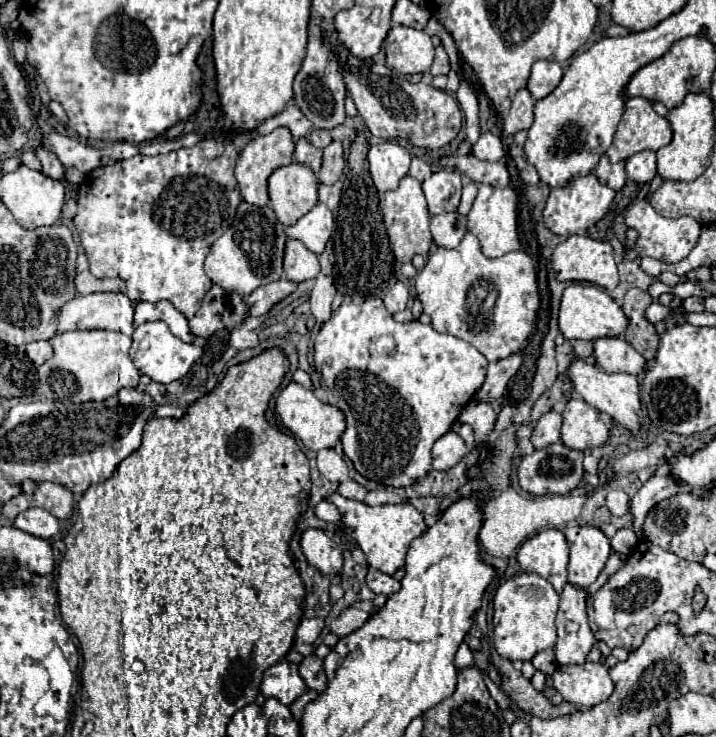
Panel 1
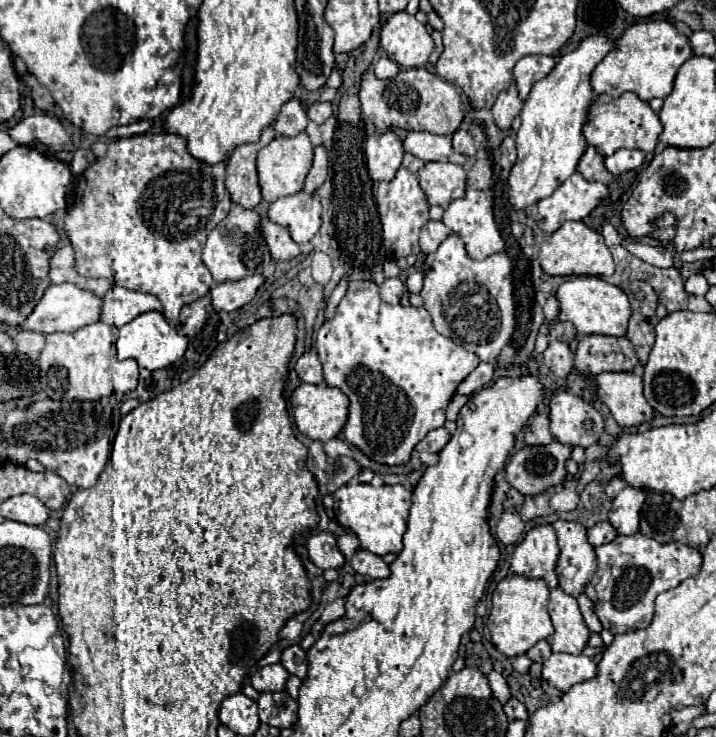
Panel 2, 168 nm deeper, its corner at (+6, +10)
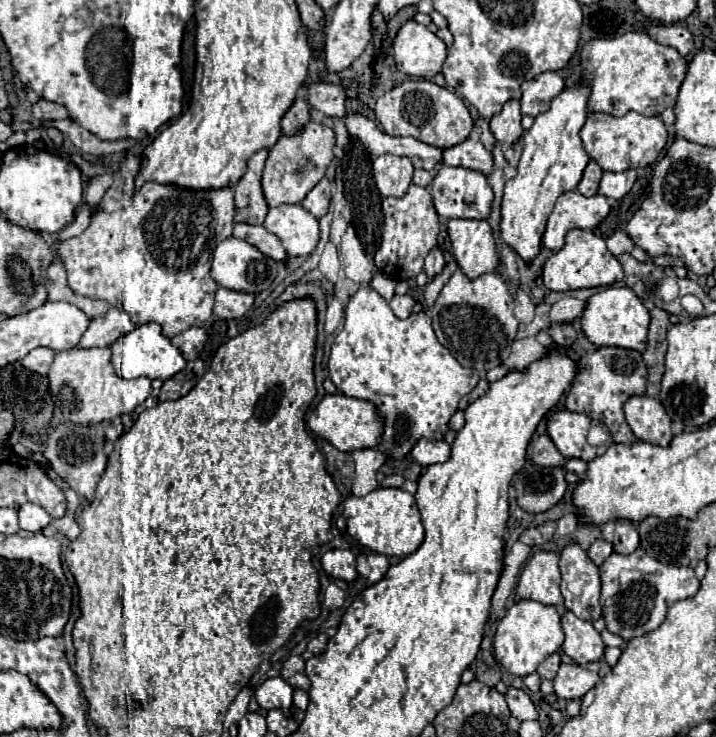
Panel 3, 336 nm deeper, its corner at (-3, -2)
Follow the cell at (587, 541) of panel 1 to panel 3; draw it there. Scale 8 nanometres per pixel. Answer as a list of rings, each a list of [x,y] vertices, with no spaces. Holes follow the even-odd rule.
[[[570,542],[560,552],[560,572],[562,572],[562,596],[566,610],[574,612],[578,618],[594,622],[602,616],[600,606],[600,572],[598,566],[588,558],[586,550]]]

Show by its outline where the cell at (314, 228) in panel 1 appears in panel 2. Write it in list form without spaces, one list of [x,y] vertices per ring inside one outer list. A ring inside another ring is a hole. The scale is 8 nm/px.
[[[305,192],[283,196],[269,204],[267,218],[275,224],[285,226],[291,238],[299,246],[305,246],[321,226],[321,202],[315,194]]]

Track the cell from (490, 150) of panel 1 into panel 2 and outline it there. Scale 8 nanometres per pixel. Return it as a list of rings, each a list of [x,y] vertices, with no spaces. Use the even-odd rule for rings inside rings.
[[[459,128],[453,134],[451,144],[453,144],[453,150],[459,152],[459,154],[463,154],[463,156],[475,156],[475,152],[477,152],[475,142],[473,142],[473,136],[467,130],[463,130],[463,128]]]

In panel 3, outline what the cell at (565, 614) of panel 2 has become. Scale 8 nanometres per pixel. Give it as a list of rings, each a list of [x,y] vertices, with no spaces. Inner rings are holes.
[[[566,612],[562,616],[562,628],[564,628],[564,634],[566,634],[562,650],[576,664],[584,666],[584,664],[596,662],[604,656],[606,646],[600,638],[600,632],[594,630],[592,622],[582,620],[582,618],[574,616],[572,612]]]

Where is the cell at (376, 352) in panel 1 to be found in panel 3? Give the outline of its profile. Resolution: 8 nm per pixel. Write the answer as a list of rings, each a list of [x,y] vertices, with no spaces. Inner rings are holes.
[[[368,286],[360,288],[346,306],[344,328],[334,338],[328,370],[338,392],[368,400],[376,406],[384,424],[376,448],[392,460],[408,456],[422,438],[444,438],[460,398],[472,392],[480,380],[474,368],[464,368],[442,348],[426,312],[410,314],[406,320],[400,320],[394,316],[388,302]]]

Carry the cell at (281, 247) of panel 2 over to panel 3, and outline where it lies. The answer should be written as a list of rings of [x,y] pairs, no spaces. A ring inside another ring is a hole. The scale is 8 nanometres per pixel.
[[[234,224],[234,236],[242,238],[250,244],[254,244],[262,254],[274,258],[276,262],[286,260],[286,250],[282,248],[282,240],[268,232],[264,226],[252,226],[252,224]]]

